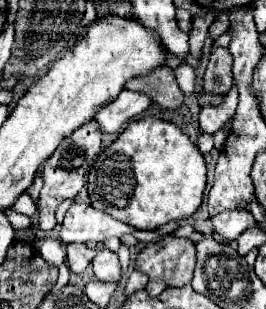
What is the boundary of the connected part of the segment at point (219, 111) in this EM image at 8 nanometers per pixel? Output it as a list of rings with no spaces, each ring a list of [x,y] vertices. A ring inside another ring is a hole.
[[[234,83],[222,104],[218,104],[218,106],[204,106],[200,110],[198,122],[200,122],[202,132],[218,132],[234,116],[238,102],[238,88]]]

